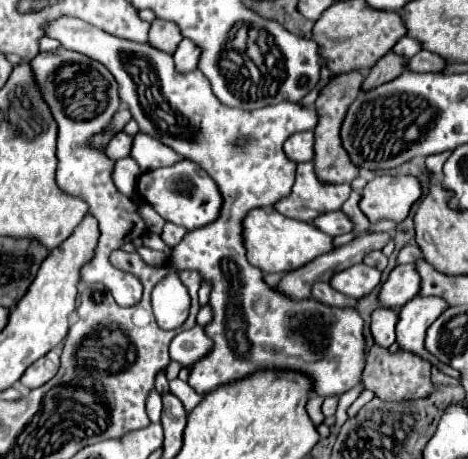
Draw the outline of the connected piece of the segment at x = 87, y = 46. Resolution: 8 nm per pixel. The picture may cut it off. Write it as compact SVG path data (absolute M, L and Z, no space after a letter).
M63 16L51 22L47 26L47 36L59 40L63 48L81 52L91 60L97 60L105 68L109 68L109 72L115 76L119 84L119 96L129 106L141 132L155 136L157 140L173 148L179 156L199 164L217 182L221 190L223 196L221 216L209 226L187 232L185 238L171 252L171 260L177 270L187 270L187 268L199 270L201 276L213 284L211 300L209 300L213 308L213 320L211 324L205 326L205 334L215 342L215 346L207 358L191 366L189 386L197 394L207 394L221 384L239 380L261 368L291 368L291 370L297 368L301 372L307 372L315 382L315 394L323 398L341 396L343 392L357 386L361 382L361 372L365 368L365 358L367 358L363 320L359 312L353 308L345 308L345 310L331 308L313 298L289 300L287 296L281 296L279 292L275 292L271 286L263 282L263 272L259 272L259 268L249 264L245 244L243 244L243 220L249 214L249 210L261 206L273 208L273 204L289 196L295 180L295 162L285 158L283 142L295 132L313 130L319 122L317 110L295 102L281 102L259 110L239 110L239 108L225 106L215 98L209 80L199 70L179 74L175 72L171 54L151 48L149 42L137 44L131 40L111 36L99 28L93 28L91 24L85 24L79 18Z

